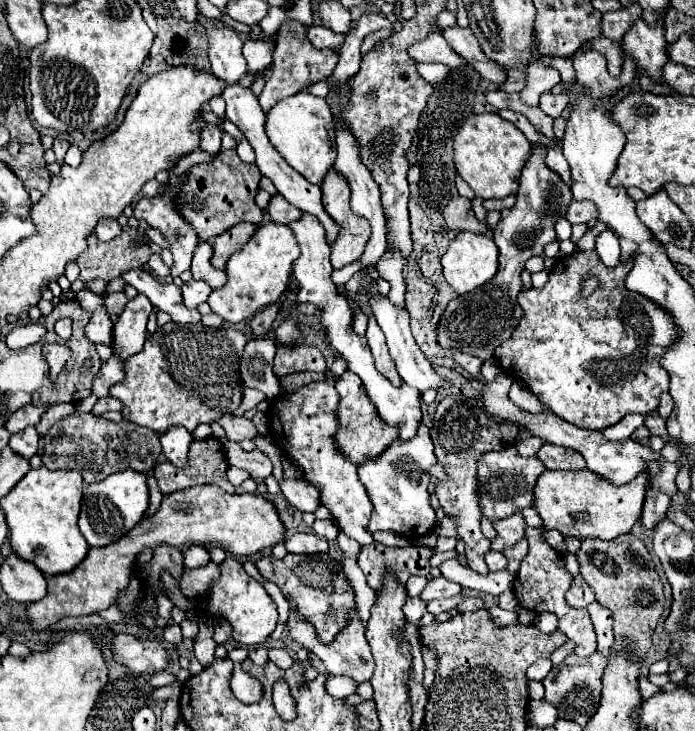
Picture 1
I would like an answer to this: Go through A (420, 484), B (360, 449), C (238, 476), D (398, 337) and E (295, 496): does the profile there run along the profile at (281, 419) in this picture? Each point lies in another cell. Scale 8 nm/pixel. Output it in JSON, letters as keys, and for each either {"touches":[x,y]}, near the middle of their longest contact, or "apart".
{"A":{"touches":[370,501]},"B":{"touches":[338,428]},"C":"apart","D":"apart","E":{"touches":[310,482]}}

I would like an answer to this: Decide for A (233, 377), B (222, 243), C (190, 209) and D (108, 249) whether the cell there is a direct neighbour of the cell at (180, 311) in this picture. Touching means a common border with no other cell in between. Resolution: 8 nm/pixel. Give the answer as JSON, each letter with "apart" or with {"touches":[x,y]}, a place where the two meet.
{"A":{"touches":[185,323]},"B":"apart","C":"apart","D":{"touches":[130,269]}}

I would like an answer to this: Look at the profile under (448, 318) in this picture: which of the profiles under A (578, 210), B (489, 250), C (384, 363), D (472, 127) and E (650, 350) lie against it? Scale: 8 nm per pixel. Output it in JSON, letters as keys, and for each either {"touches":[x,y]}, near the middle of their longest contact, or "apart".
{"A":{"touches":[568,208]},"B":{"touches":[497,269]},"C":"apart","D":{"touches":[522,168]},"E":{"touches":[516,324]}}

